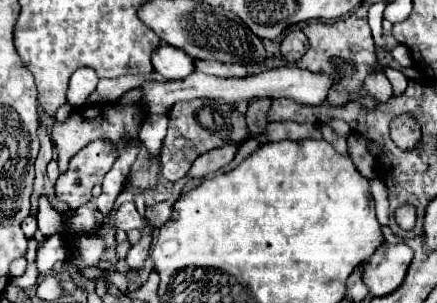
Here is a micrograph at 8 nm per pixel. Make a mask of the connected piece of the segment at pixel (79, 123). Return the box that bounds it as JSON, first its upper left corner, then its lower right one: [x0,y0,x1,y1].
[52,103,144,217]

